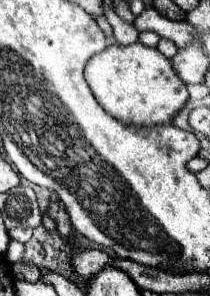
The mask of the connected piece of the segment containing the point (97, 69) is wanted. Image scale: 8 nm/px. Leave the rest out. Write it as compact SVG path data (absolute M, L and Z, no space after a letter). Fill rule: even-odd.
M142 43L110 45L94 55L86 65L86 81L102 109L132 127L168 123L188 99L188 89L176 75L170 59L166 59L158 49Z

